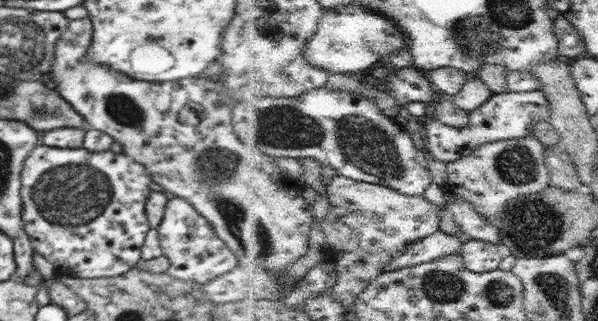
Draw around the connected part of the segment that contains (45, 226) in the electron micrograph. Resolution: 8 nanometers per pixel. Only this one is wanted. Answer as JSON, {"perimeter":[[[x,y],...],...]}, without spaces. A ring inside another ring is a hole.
{"perimeter":[[[37,146],[29,157],[23,162],[23,169],[21,169],[21,189],[20,198],[23,200],[23,211],[21,211],[23,218],[23,230],[30,238],[31,247],[34,252],[43,256],[51,263],[56,275],[68,275],[69,277],[79,277],[86,279],[116,277],[120,274],[125,274],[131,270],[142,260],[141,248],[144,246],[147,232],[152,228],[149,226],[147,215],[145,214],[145,204],[147,199],[152,194],[151,190],[151,176],[148,174],[145,166],[140,165],[139,162],[134,162],[133,158],[126,156],[124,153],[115,154],[115,152],[89,152],[83,148],[63,148],[49,146]]]}

